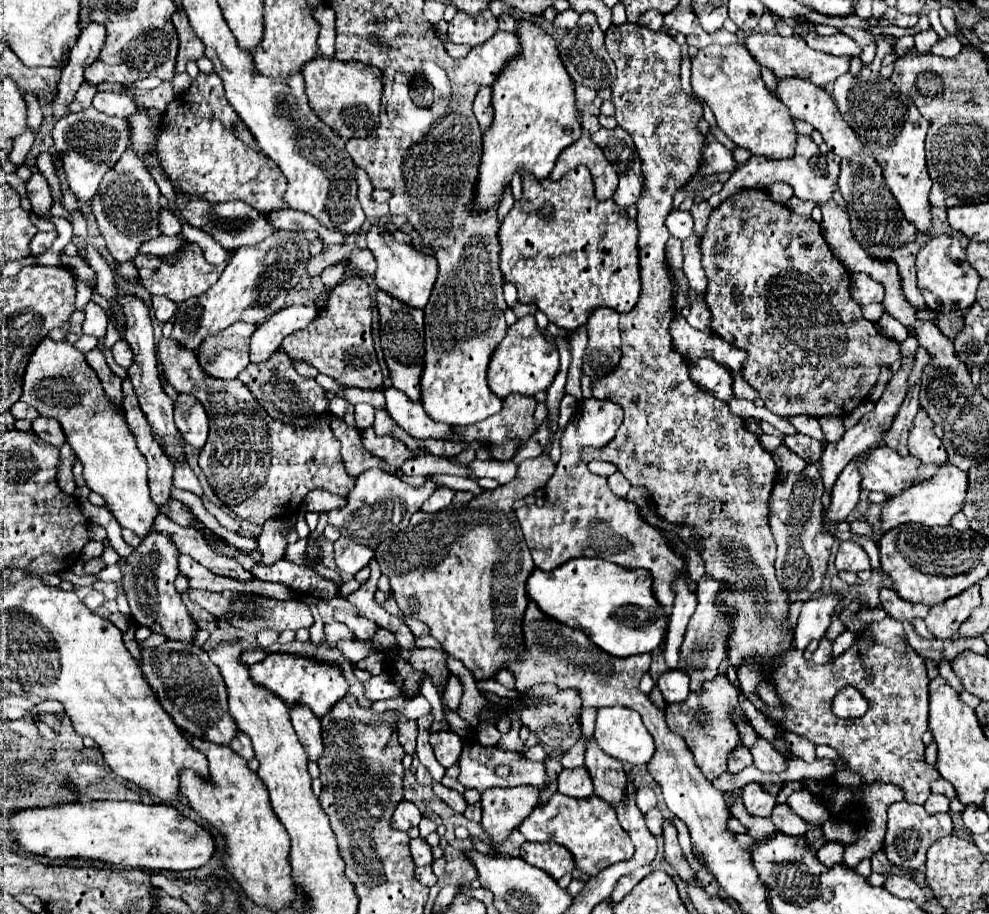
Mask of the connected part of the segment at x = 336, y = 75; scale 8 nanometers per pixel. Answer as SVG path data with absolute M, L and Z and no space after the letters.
M315 57L303 67L305 89L311 109L341 137L365 137L379 125L381 103L381 69L361 61L337 61L329 57Z

